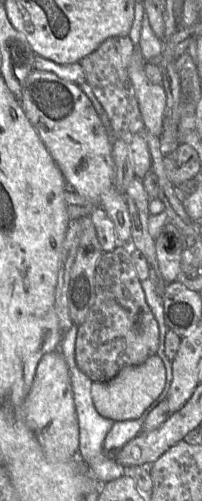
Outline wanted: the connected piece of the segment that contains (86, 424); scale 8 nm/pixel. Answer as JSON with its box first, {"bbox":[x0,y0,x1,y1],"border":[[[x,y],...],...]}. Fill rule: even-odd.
{"bbox":[59,324,125,483],"border":[[[73,324],[63,337],[59,350],[63,354],[70,372],[73,397],[79,425],[78,455],[88,465],[98,481],[100,483],[106,483],[120,478],[125,474],[125,471],[124,467],[115,460],[113,452],[107,452],[104,450],[104,440],[115,421],[104,418],[95,409],[91,395],[93,381],[91,381],[91,379],[78,368],[75,360],[77,332],[78,326]]]}

